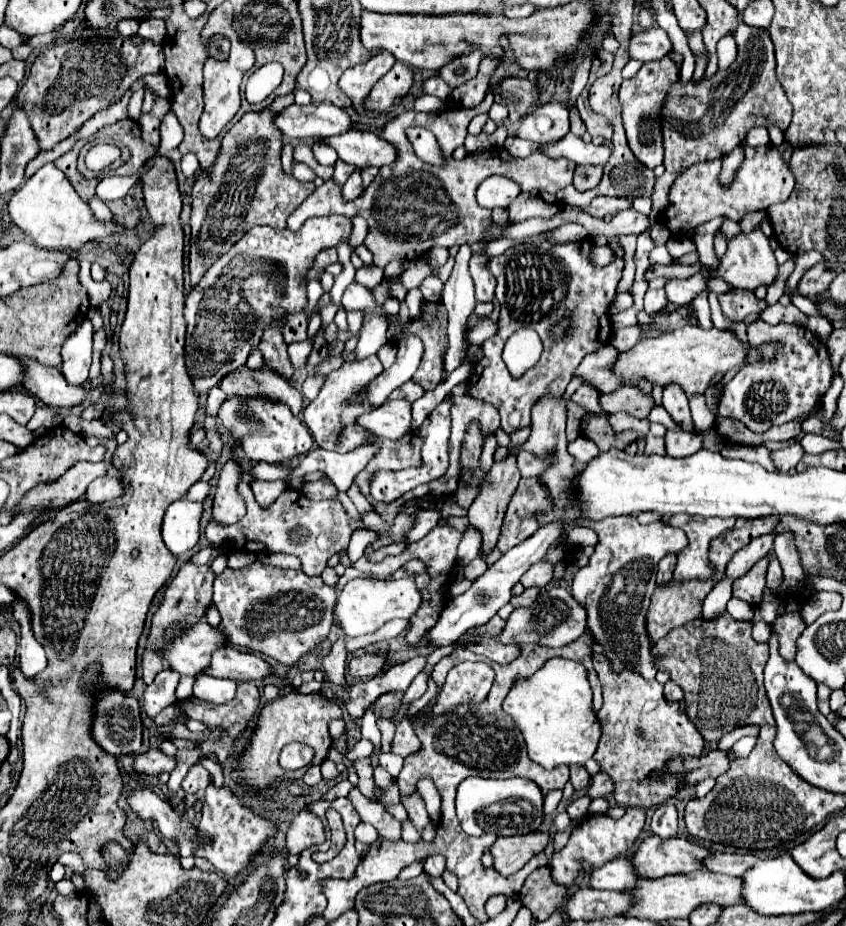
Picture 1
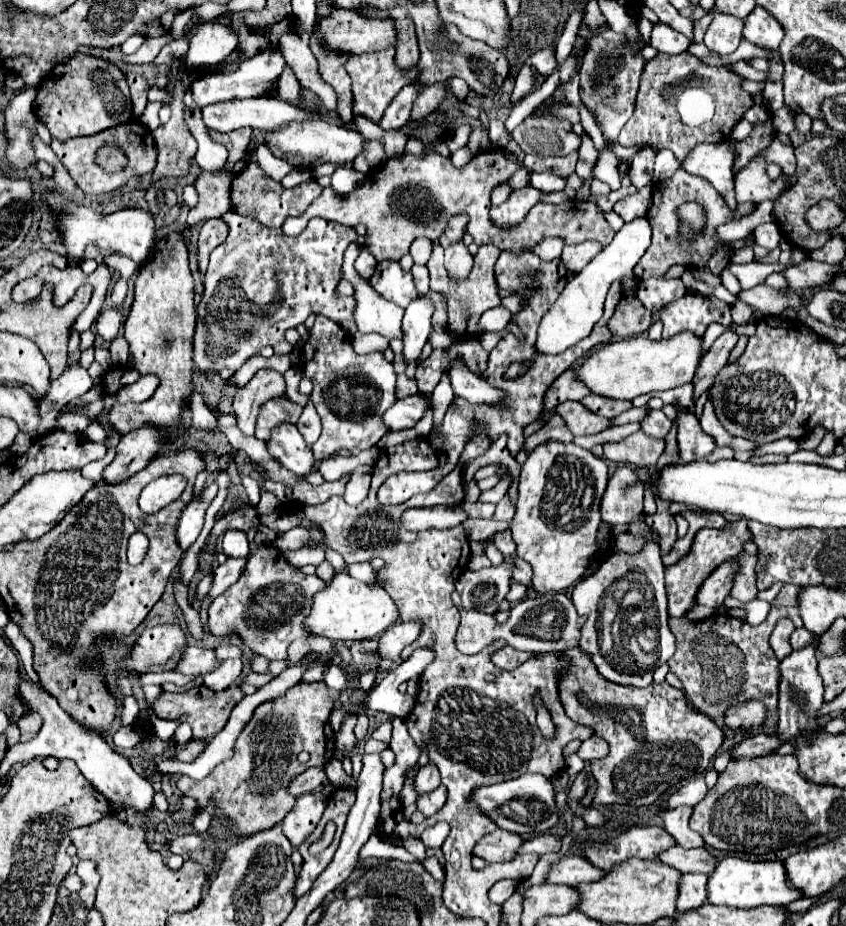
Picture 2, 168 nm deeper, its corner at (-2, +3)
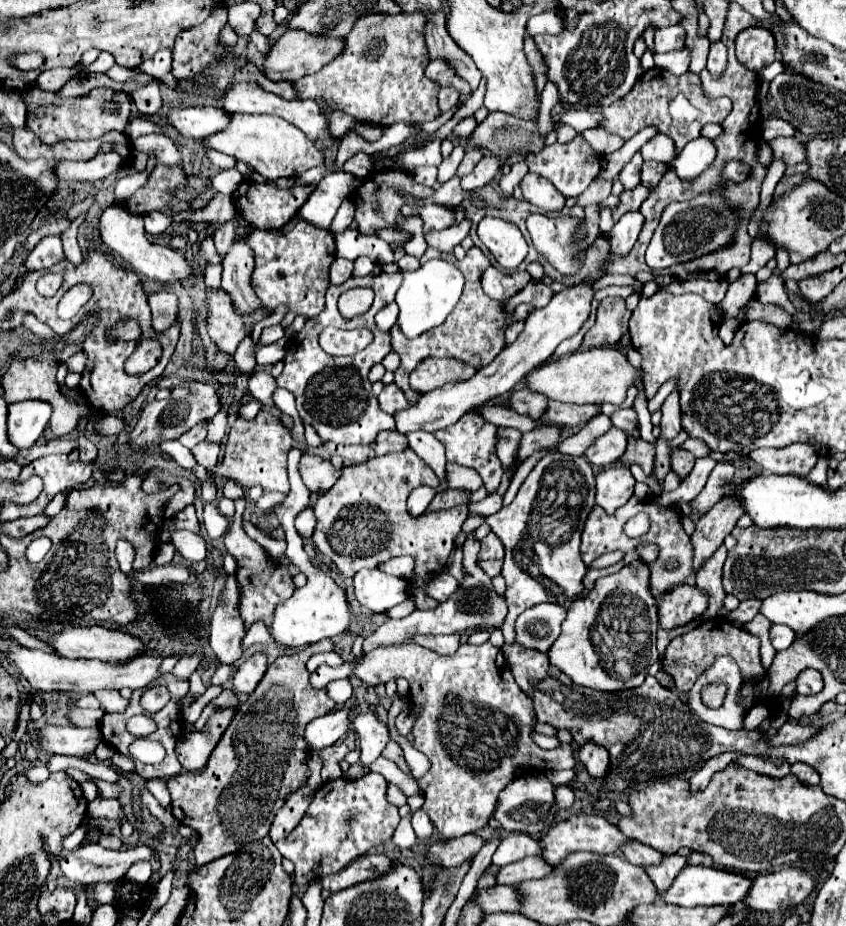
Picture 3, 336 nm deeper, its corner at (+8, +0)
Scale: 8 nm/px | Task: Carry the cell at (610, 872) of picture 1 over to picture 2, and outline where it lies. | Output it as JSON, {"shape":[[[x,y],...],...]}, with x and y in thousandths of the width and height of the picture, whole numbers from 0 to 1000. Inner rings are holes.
{"shape":[[[663,927],[654,935],[647,952],[651,952],[651,955],[682,957],[682,955],[689,955],[689,952],[706,952],[715,944],[717,944],[715,940],[701,935],[691,927]]]}

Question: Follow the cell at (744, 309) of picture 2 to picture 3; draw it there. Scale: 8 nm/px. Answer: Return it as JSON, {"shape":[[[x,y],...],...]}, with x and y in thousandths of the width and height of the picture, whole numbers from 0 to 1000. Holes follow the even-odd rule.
{"shape":[[[855,344],[852,353],[850,353],[850,364],[855,366],[857,373],[864,370],[864,366],[866,366],[871,353],[874,353],[874,347],[871,347],[871,344]]]}

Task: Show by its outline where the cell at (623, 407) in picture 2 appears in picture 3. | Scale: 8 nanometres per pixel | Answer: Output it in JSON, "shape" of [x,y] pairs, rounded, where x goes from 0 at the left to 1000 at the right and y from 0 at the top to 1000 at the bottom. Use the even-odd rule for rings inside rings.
{"shape":[[[649,433],[647,444],[642,446],[644,455],[663,459],[663,461],[682,461],[706,448],[703,437],[658,437],[658,433]]]}

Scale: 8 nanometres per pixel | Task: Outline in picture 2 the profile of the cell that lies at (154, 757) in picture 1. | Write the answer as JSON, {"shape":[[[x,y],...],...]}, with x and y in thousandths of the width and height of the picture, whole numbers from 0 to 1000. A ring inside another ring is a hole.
{"shape":[[[226,799],[226,801],[221,801],[221,803],[207,806],[202,819],[204,819],[204,821],[212,821],[212,823],[228,823],[228,821],[233,819],[233,814],[242,810],[242,806],[245,806],[242,801],[230,801],[230,799]]]}

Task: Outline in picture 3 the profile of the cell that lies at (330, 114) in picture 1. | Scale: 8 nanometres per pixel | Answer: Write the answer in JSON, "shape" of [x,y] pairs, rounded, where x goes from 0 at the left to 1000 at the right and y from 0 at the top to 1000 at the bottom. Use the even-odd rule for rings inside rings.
{"shape":[[[259,116],[202,118],[195,122],[193,129],[200,137],[226,150],[238,150],[247,144],[257,144],[257,139],[264,139],[266,131],[271,131],[268,122]]]}

